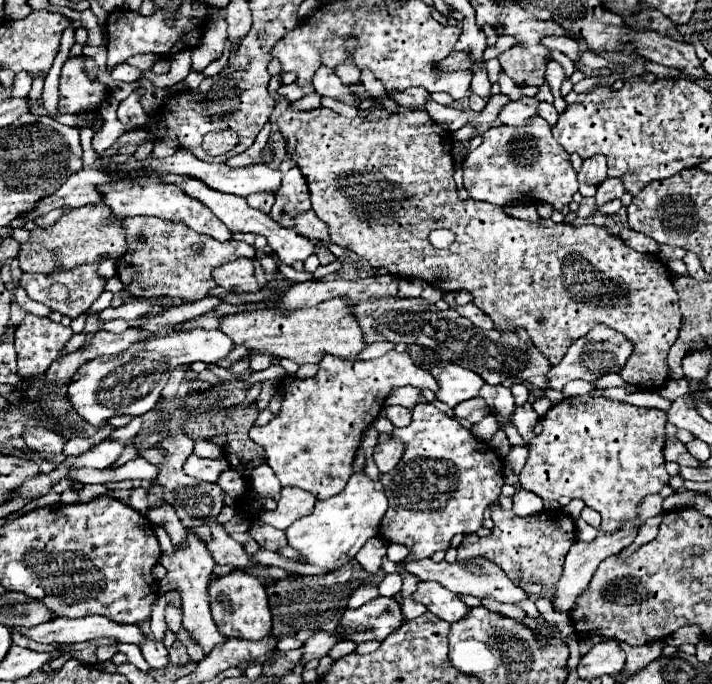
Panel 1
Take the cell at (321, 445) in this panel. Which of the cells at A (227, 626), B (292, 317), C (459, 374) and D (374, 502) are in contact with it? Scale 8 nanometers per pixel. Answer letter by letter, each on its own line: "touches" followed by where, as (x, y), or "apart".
A: apart
B: touches (336, 357)
C: touches (437, 383)
D: touches (338, 492)

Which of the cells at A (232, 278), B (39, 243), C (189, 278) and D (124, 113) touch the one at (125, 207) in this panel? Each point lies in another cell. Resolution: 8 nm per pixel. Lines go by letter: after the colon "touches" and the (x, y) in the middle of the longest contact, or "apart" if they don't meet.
A: apart
B: touches (111, 211)
C: touches (180, 221)
D: apart

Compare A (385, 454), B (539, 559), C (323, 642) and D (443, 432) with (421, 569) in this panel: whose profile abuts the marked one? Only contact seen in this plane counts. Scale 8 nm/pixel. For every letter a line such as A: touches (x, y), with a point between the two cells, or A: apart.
A: apart
B: touches (502, 569)
C: apart
D: touches (418, 559)

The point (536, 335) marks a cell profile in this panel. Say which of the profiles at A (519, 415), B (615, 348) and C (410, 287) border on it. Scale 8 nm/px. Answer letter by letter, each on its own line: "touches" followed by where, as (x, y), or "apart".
A: apart
B: touches (609, 328)
C: touches (416, 278)

